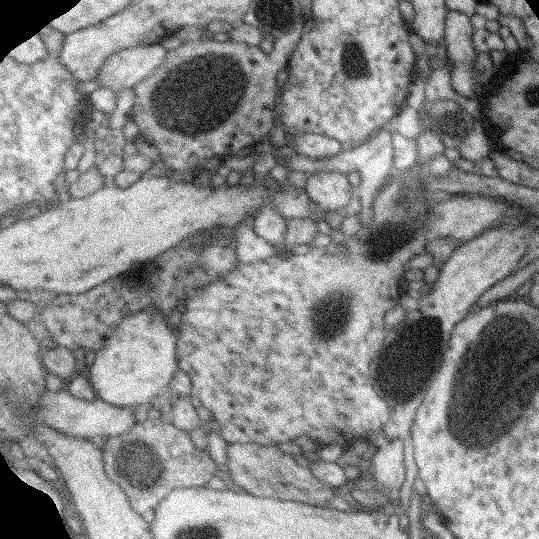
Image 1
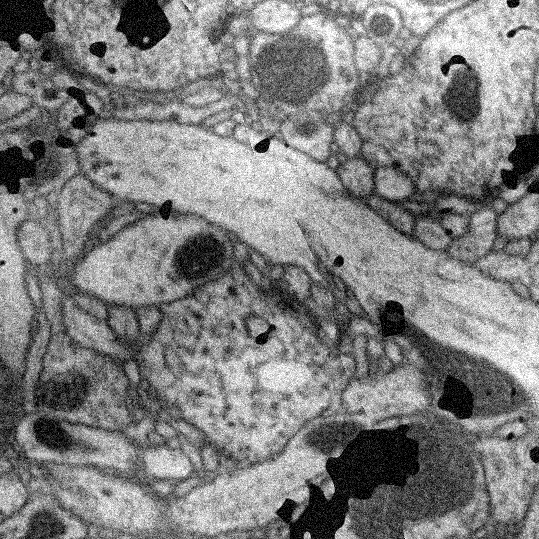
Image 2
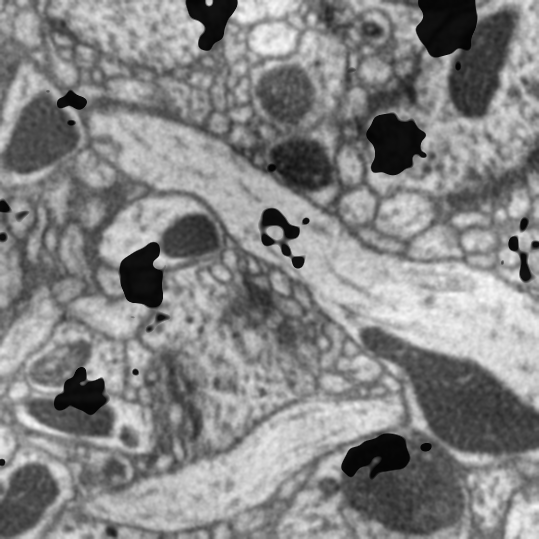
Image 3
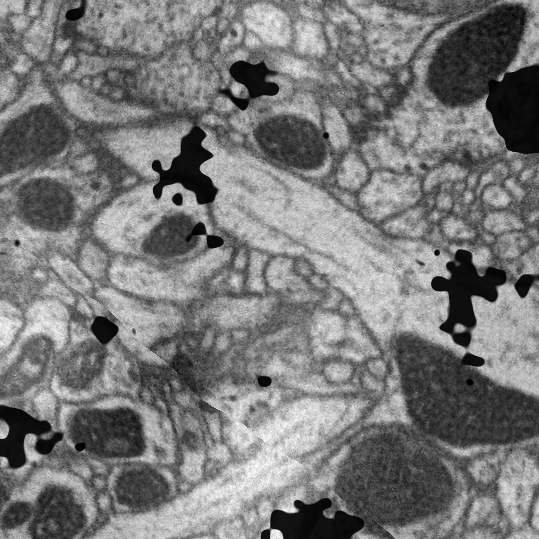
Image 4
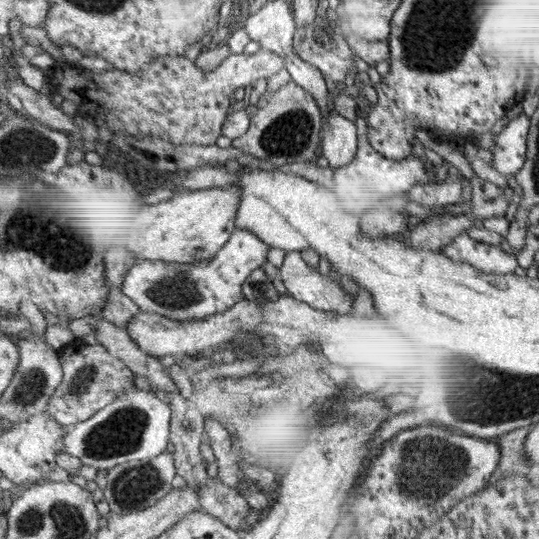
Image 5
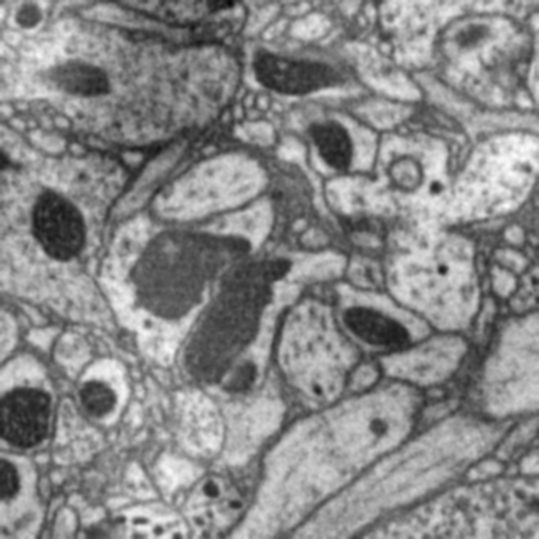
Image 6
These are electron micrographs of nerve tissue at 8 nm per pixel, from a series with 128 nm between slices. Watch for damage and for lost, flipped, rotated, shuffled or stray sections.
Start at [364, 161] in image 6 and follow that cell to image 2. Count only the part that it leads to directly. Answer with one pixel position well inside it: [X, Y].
[357, 174]

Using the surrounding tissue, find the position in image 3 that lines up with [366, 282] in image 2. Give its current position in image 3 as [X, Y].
[359, 316]

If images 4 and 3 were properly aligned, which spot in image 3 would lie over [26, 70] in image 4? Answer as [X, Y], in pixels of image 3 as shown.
[11, 52]

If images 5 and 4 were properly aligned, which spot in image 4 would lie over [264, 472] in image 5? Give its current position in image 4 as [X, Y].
[252, 488]

